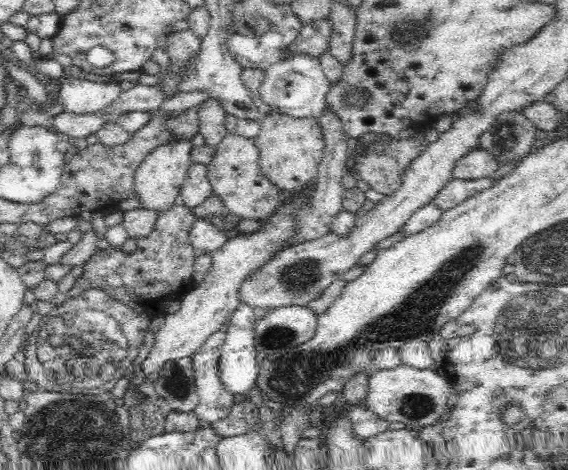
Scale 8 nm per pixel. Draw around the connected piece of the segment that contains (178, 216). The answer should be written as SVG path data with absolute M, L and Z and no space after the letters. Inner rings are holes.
M176 202L169 210L157 213L157 222L153 232L147 238L136 239L136 247L131 253L116 247L102 247L93 256L82 264L81 276L73 288L66 293L68 297L77 298L83 292L91 290L91 288L105 291L112 296L117 302L135 308L138 314L149 316L153 319L155 316L162 314L169 308L171 302L180 300L194 286L191 272L193 262L197 252L189 242L189 230L192 228L196 218L186 206Z

